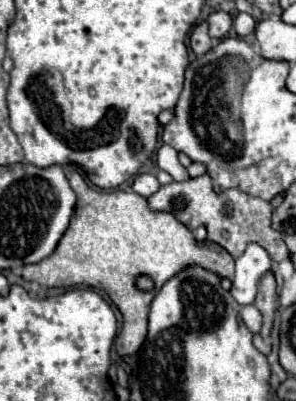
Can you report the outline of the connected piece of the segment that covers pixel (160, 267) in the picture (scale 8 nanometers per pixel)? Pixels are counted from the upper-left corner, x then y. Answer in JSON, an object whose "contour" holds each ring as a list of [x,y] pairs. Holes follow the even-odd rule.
{"contour":[[[80,173],[70,175],[78,203],[70,219],[70,227],[60,239],[56,251],[40,263],[26,265],[22,277],[46,287],[90,285],[108,293],[124,317],[120,335],[116,337],[118,355],[132,355],[140,349],[148,333],[150,303],[162,285],[178,271],[200,265],[218,277],[234,278],[234,259],[216,243],[194,239],[192,231],[178,223],[170,213],[150,211],[144,197],[128,191],[96,191],[88,187]],[[138,277],[150,277],[152,289],[138,289]]]}

